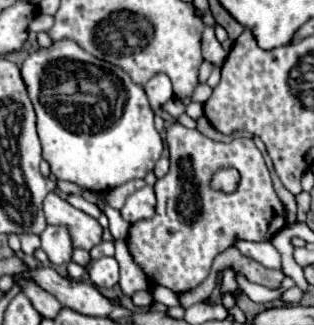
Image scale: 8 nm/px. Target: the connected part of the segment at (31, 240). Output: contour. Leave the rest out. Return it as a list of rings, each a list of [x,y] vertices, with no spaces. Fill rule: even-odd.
[[[23,234],[21,236],[21,250],[23,250],[23,254],[31,256],[37,248],[39,248],[39,236],[35,236],[35,234]]]

